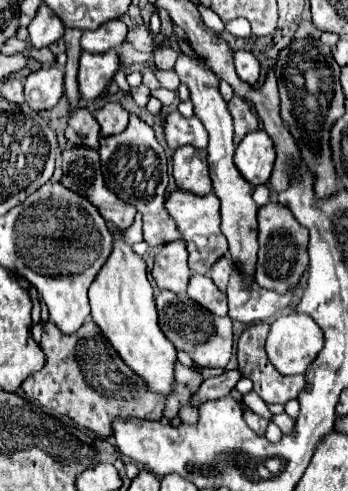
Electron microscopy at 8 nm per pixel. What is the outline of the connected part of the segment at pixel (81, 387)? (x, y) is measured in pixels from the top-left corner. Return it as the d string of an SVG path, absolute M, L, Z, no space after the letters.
M88 320L78 332L66 336L56 324L42 324L40 348L46 356L44 368L24 380L24 392L32 402L47 414L68 416L80 428L86 428L98 436L112 436L112 420L116 418L140 418L160 420L164 412L164 396L146 392L144 382L130 372L130 368L114 354L114 348L102 336L100 328Z

